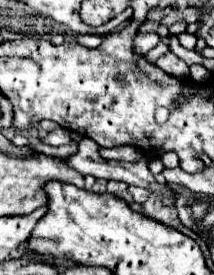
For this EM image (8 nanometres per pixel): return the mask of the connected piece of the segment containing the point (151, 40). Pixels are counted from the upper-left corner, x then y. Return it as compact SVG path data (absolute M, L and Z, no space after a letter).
M147 32L147 34L135 34L133 38L133 52L135 54L147 54L151 48L155 48L159 44L159 36L155 32Z

